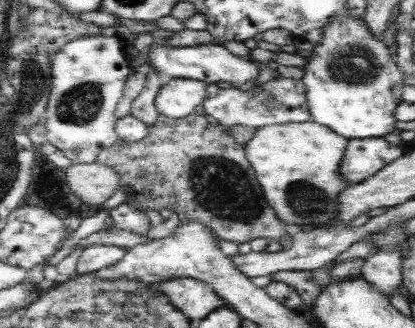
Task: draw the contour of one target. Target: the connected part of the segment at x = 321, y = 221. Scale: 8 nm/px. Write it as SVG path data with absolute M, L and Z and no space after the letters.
M311 120L263 127L246 144L247 158L255 169L269 207L273 208L279 220L293 228L293 232L326 229L341 220L342 194L354 185L341 170L349 141L350 139L343 138L328 126Z

